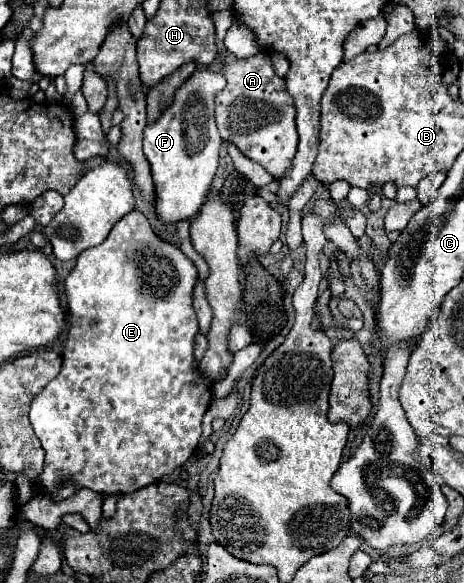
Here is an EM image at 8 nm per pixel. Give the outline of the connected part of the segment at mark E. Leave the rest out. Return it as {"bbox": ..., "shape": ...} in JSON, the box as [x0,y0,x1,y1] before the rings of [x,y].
{"bbox":[29,209,211,495],"shape":[[[133,209],[125,217],[121,217],[115,223],[115,229],[111,229],[109,237],[101,245],[91,247],[77,257],[77,265],[65,279],[65,295],[67,295],[71,327],[65,337],[63,367],[61,373],[33,399],[29,409],[31,425],[45,449],[45,469],[41,475],[41,487],[45,485],[47,489],[53,489],[59,483],[73,479],[77,489],[89,487],[95,493],[103,493],[103,495],[123,495],[123,493],[133,493],[145,485],[151,485],[153,481],[171,473],[175,467],[183,465],[189,459],[201,437],[201,419],[211,405],[211,383],[203,379],[203,375],[197,371],[193,363],[193,339],[199,331],[197,317],[191,307],[195,281],[197,281],[197,267],[183,255],[183,251],[177,245],[159,239],[151,229],[147,217],[139,209]]]}

